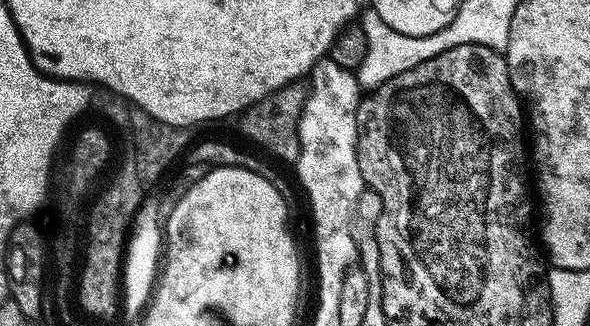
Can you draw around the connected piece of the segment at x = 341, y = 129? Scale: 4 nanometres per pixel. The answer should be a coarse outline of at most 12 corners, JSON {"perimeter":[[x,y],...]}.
{"perimeter":[[314,66],[294,169],[312,204],[314,269],[358,257],[366,173],[357,74]]}

